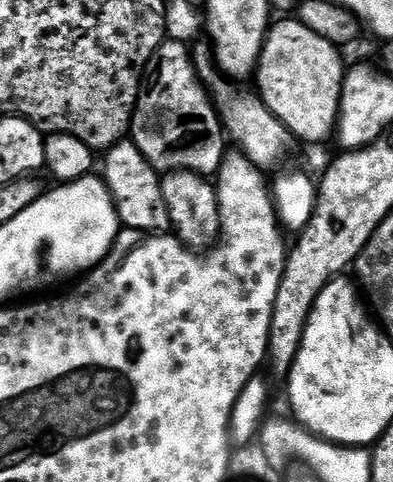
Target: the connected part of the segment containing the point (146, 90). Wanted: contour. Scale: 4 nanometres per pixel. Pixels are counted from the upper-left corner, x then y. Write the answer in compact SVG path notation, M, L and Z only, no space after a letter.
M161 42L160 46L152 52L147 63L144 64L140 93L136 96L136 105L132 109L130 141L136 146L145 162L157 172L187 171L190 167L196 167L193 174L212 177L217 174L212 167L219 171L221 163L226 158L226 150L224 151L226 135L221 128L220 118L212 106L207 92L194 72L190 55L188 59L188 55L183 49L185 48L179 42Z

